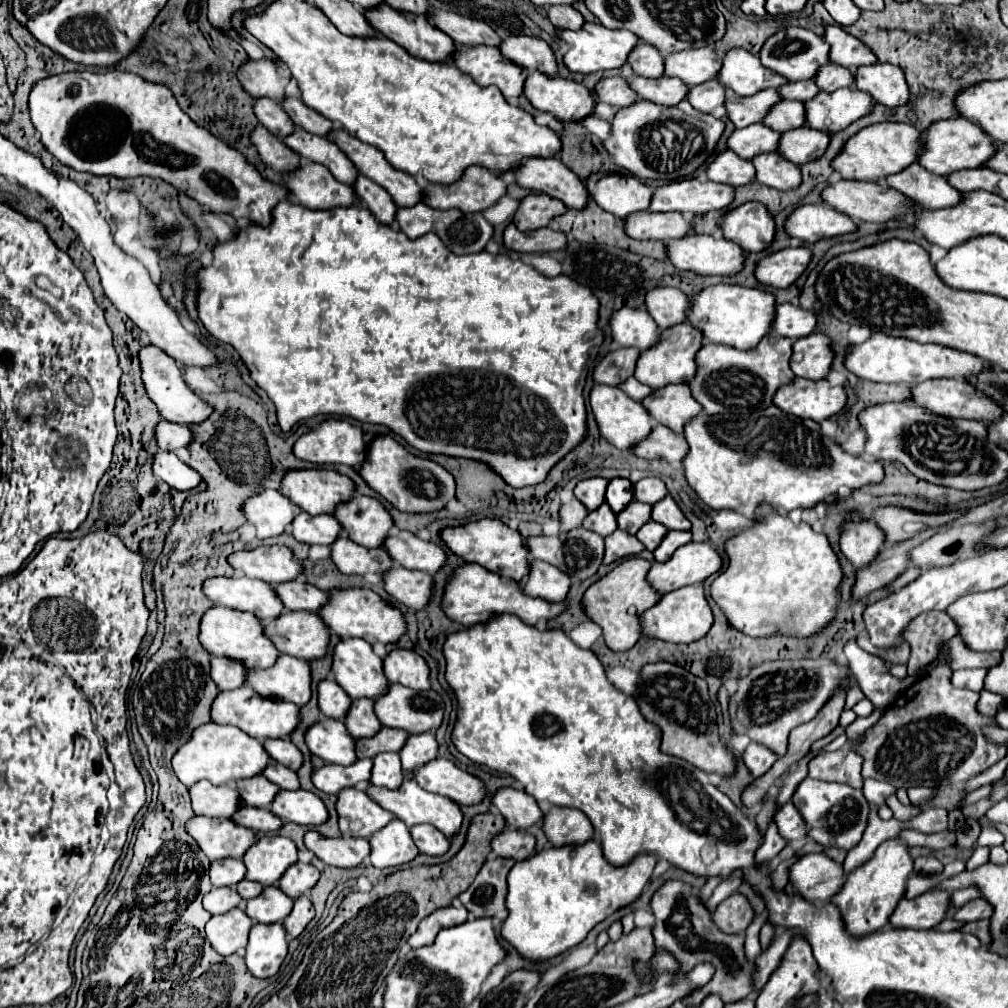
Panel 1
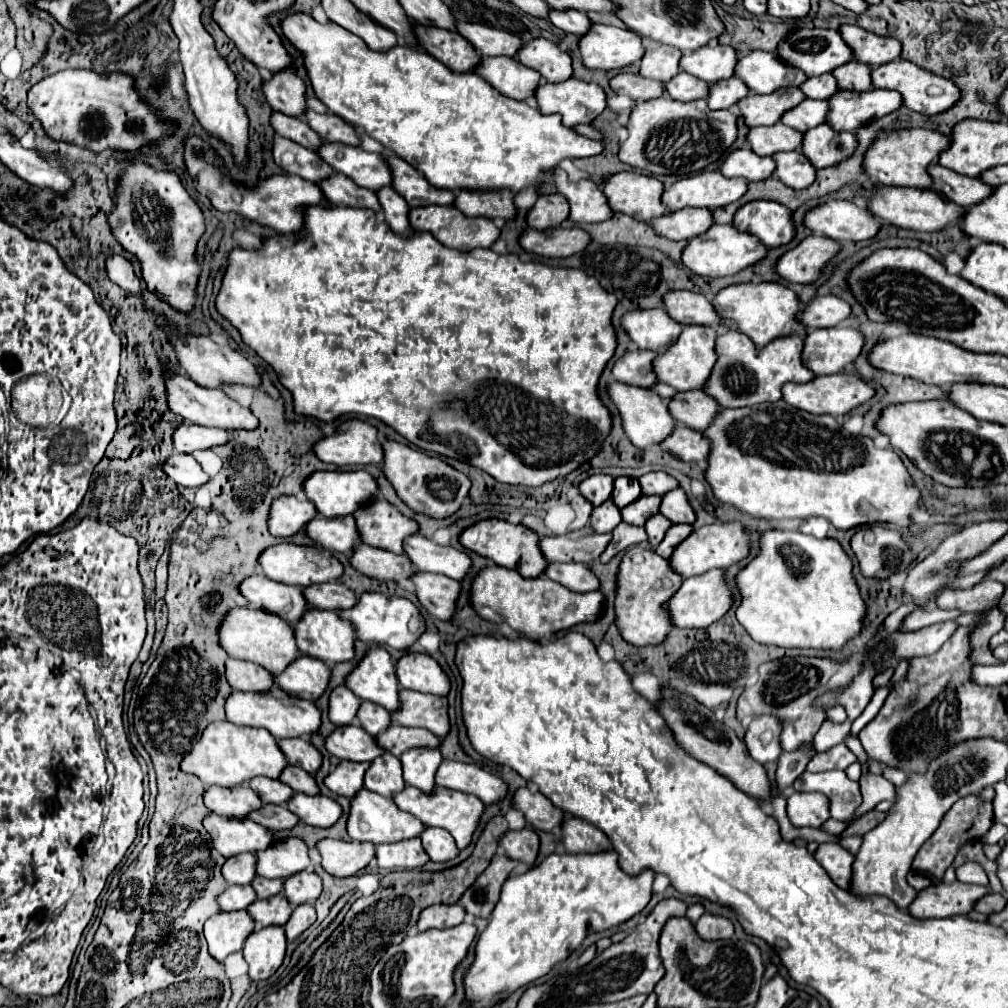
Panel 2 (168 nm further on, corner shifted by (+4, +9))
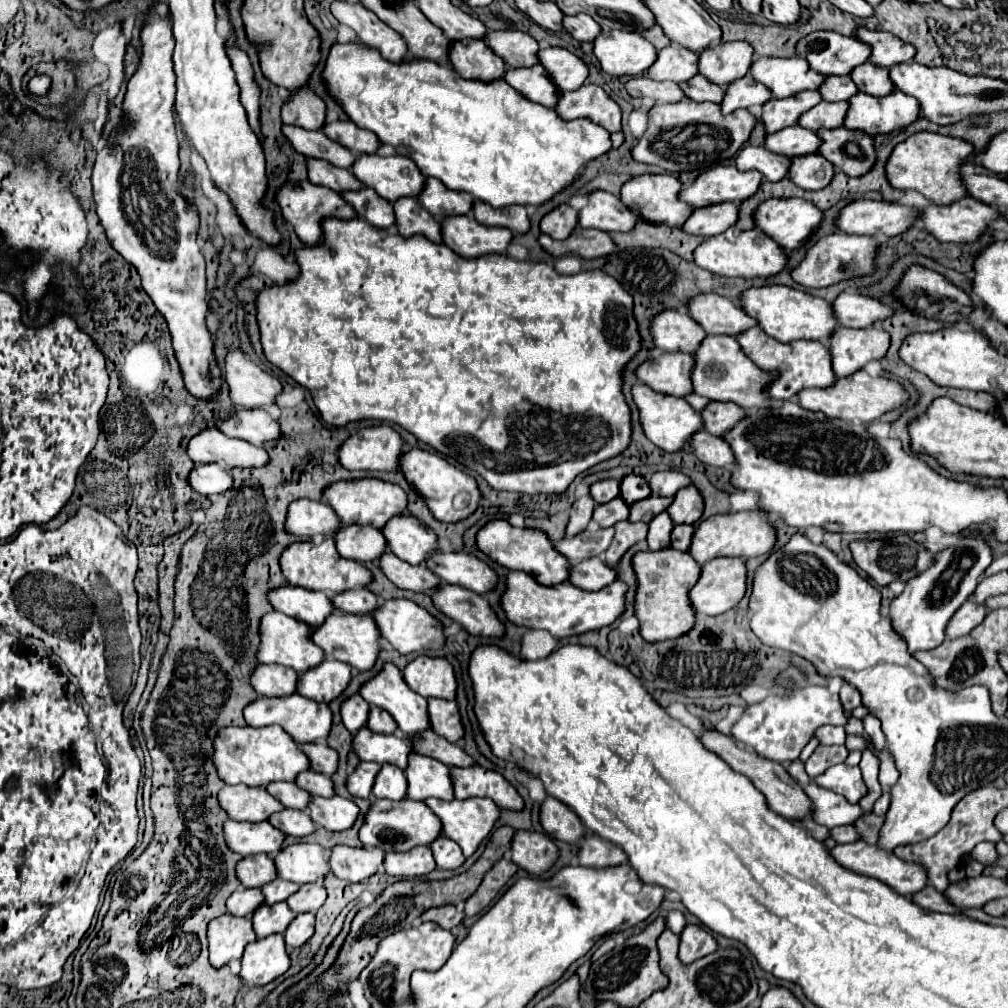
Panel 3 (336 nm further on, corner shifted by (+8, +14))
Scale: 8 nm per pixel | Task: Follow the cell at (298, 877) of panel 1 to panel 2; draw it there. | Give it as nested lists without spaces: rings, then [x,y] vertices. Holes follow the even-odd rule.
[[[314,871],[294,873],[294,877],[284,879],[284,895],[292,905],[314,903],[322,891],[322,879]]]

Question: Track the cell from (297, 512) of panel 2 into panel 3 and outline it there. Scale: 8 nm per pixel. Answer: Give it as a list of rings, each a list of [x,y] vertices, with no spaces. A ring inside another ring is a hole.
[[[296,500],[288,508],[288,520],[286,530],[296,536],[308,536],[314,534],[322,536],[334,536],[342,528],[342,522],[338,520],[338,514],[324,502],[314,500]]]

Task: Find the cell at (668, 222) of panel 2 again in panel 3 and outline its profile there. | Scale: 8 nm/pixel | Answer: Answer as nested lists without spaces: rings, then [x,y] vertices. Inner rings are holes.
[[[712,204],[706,208],[694,210],[694,214],[688,218],[688,222],[682,226],[688,234],[698,236],[716,236],[726,232],[730,226],[734,226],[738,220],[738,204]]]

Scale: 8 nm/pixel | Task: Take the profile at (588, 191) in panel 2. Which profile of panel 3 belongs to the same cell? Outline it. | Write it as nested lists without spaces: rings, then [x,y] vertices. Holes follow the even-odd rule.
[[[592,192],[590,204],[580,210],[580,226],[602,232],[632,232],[638,214],[608,192]]]

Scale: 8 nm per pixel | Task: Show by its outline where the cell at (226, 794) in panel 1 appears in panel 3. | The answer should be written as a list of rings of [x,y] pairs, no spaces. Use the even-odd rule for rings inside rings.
[[[244,784],[224,786],[218,800],[228,816],[238,822],[262,822],[274,812],[284,810],[284,806],[264,788],[246,788]]]

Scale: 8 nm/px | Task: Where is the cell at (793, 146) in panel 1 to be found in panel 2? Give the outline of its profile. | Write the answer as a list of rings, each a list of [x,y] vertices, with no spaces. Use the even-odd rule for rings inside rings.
[[[822,123],[804,133],[800,151],[802,151],[802,155],[808,157],[808,161],[816,169],[822,169],[822,167],[836,165],[836,163],[844,161],[846,157],[850,157],[854,147],[856,147],[854,133],[834,131],[834,129],[830,129],[830,125]]]

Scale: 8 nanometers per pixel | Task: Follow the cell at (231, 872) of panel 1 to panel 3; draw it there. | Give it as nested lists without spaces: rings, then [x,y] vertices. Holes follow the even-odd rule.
[[[266,854],[242,858],[236,866],[236,872],[238,872],[242,886],[246,886],[246,888],[262,888],[264,884],[278,878],[276,868],[274,868],[274,860]]]

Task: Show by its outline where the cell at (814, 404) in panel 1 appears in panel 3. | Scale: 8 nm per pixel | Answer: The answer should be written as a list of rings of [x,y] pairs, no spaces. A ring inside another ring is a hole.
[[[860,370],[852,376],[840,378],[832,388],[806,388],[798,394],[798,398],[800,398],[800,406],[806,410],[824,412],[826,416],[832,416],[832,418],[860,420],[862,424],[870,424],[892,410],[904,408],[908,404],[910,394],[896,380],[890,380],[884,376],[872,378],[868,372]]]

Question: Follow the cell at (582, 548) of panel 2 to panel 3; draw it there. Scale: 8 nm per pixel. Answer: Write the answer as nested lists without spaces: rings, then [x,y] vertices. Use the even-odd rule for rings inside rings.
[[[600,528],[596,532],[584,530],[574,538],[564,538],[554,542],[554,546],[570,560],[570,564],[578,564],[586,558],[594,558],[606,552],[606,548],[612,542],[612,536],[614,536],[614,528]]]

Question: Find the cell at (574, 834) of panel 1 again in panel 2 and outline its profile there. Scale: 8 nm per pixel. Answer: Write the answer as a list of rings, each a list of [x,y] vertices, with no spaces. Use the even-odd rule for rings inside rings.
[[[570,815],[562,821],[562,845],[568,853],[596,853],[612,849],[608,837],[596,825]]]

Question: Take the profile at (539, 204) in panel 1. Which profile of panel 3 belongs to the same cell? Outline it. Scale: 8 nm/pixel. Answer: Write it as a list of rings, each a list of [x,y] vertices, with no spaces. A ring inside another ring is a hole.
[[[562,204],[542,218],[540,230],[554,240],[564,240],[574,232],[576,224],[578,224],[578,210],[574,210],[568,204]]]

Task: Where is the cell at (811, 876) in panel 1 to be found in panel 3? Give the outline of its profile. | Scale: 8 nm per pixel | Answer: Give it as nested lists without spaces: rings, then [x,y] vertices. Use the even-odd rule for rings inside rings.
[[[858,840],[854,844],[838,844],[836,848],[832,848],[832,856],[844,868],[848,868],[852,872],[858,872],[858,874],[864,874],[864,876],[874,876],[874,878],[886,882],[890,888],[894,888],[902,896],[910,898],[916,892],[920,892],[922,888],[926,888],[926,868],[922,868],[922,864],[900,860],[894,852],[888,852],[880,846],[870,846],[864,840]]]

